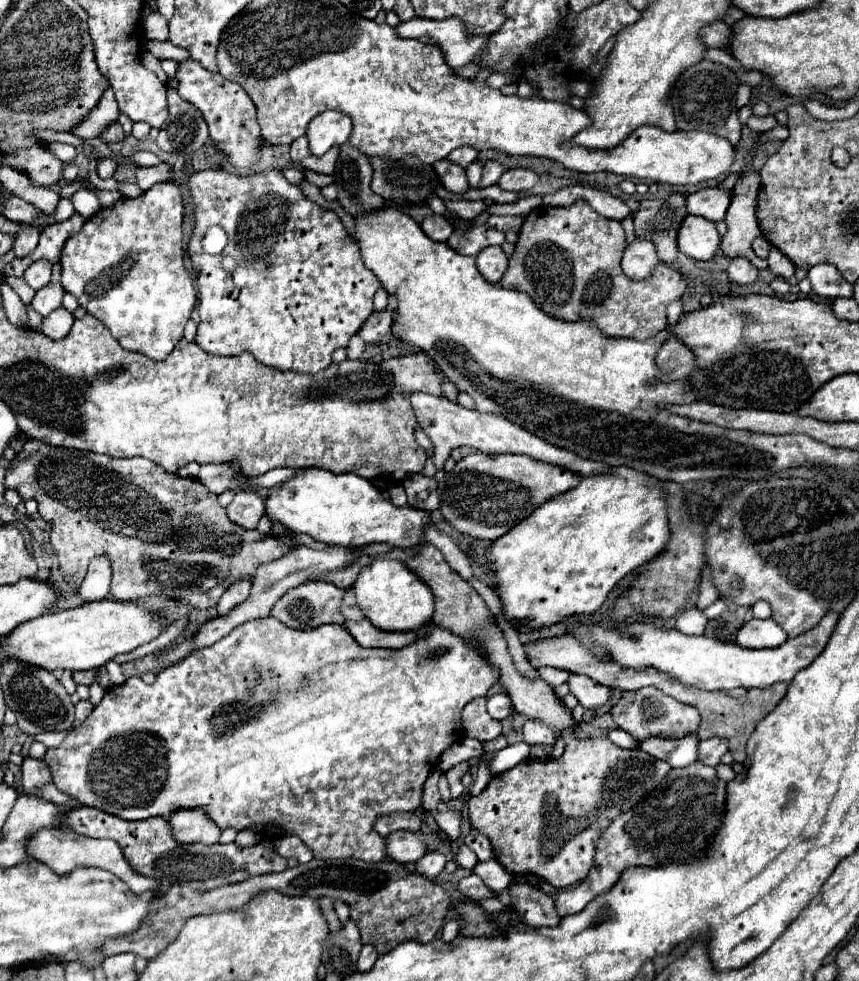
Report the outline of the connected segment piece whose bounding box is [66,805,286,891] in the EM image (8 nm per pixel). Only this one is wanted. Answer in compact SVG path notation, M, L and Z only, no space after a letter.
M72 807L68 811L68 829L86 835L86 837L96 837L96 839L114 839L128 863L132 865L134 871L152 877L160 883L170 883L170 885L182 885L198 891L212 891L216 887L232 885L246 881L254 875L268 875L268 873L278 873L286 869L286 859L280 857L270 841L260 841L258 845L252 847L238 847L236 843L228 845L204 845L204 843L188 843L182 845L174 839L172 827L164 817L152 817L144 821L126 821L116 815L104 813L100 809L92 807Z

